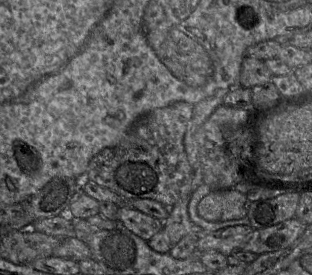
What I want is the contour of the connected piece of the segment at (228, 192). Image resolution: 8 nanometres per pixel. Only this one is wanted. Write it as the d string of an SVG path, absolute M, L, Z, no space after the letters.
M234 188L212 190L197 206L198 215L208 222L237 220L247 216L248 200Z

